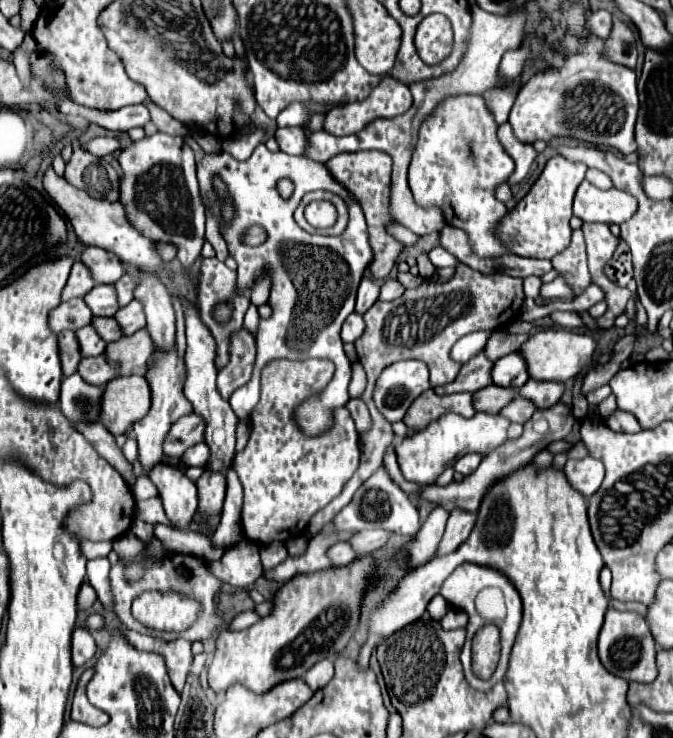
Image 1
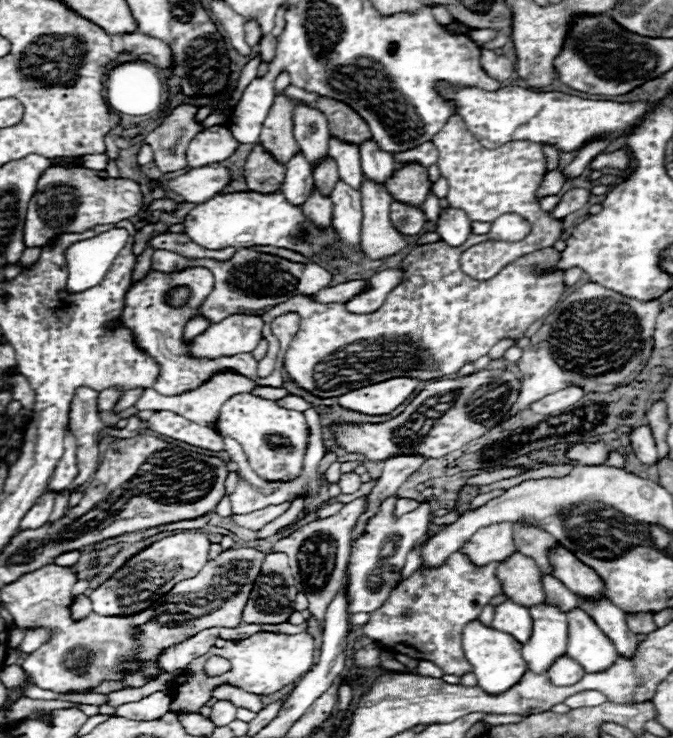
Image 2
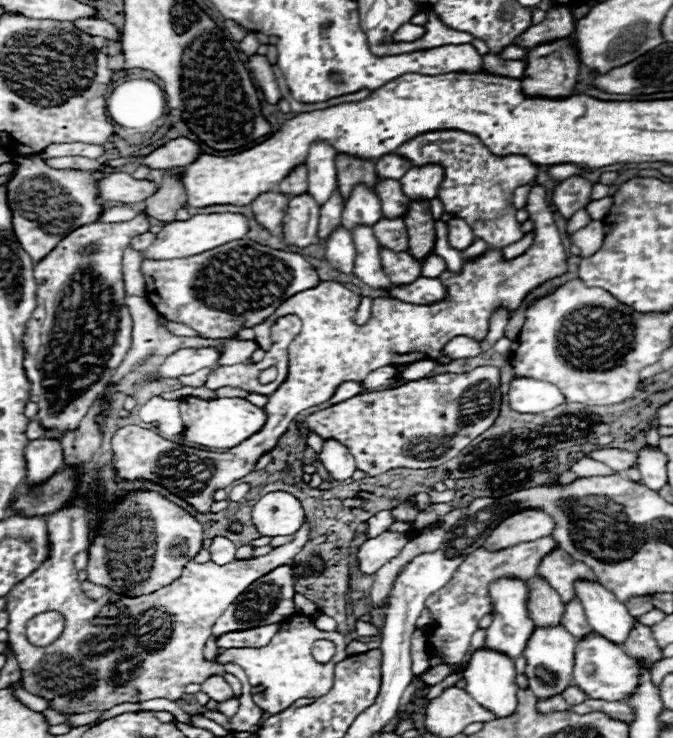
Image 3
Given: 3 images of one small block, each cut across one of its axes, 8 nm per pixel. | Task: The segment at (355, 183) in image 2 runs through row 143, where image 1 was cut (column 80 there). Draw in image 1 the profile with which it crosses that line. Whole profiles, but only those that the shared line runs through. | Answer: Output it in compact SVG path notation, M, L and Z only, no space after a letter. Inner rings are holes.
M92 324L80 328L76 334L78 334L78 340L80 340L80 350L82 350L82 356L84 356L84 358L104 354L106 342L98 336L98 332L94 330Z

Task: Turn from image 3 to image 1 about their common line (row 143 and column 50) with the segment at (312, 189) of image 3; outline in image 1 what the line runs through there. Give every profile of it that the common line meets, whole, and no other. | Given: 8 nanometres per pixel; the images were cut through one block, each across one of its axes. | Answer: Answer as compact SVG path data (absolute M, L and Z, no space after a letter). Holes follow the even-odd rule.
M74 298L74 300L62 302L50 314L50 328L56 330L56 332L62 332L62 330L80 330L82 326L90 324L92 318L94 318L94 314L86 306L84 298Z

